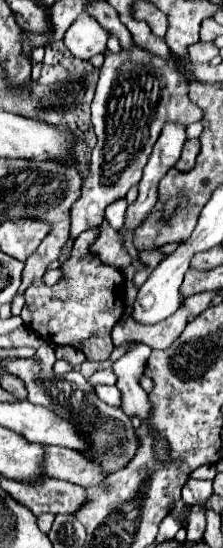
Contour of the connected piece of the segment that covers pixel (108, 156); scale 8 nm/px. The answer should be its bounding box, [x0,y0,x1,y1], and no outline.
[70,46,202,238]

